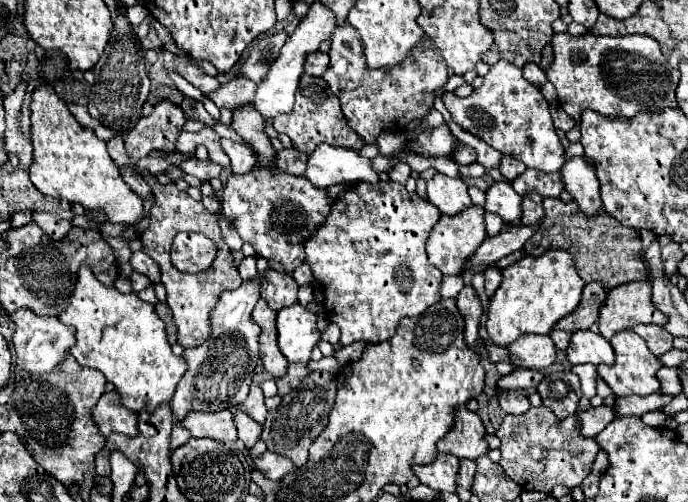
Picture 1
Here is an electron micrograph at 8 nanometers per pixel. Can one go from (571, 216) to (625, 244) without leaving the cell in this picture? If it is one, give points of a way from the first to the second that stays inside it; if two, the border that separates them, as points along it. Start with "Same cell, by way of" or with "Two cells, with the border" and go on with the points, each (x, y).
Same cell, by way of (574, 230), (604, 244)

